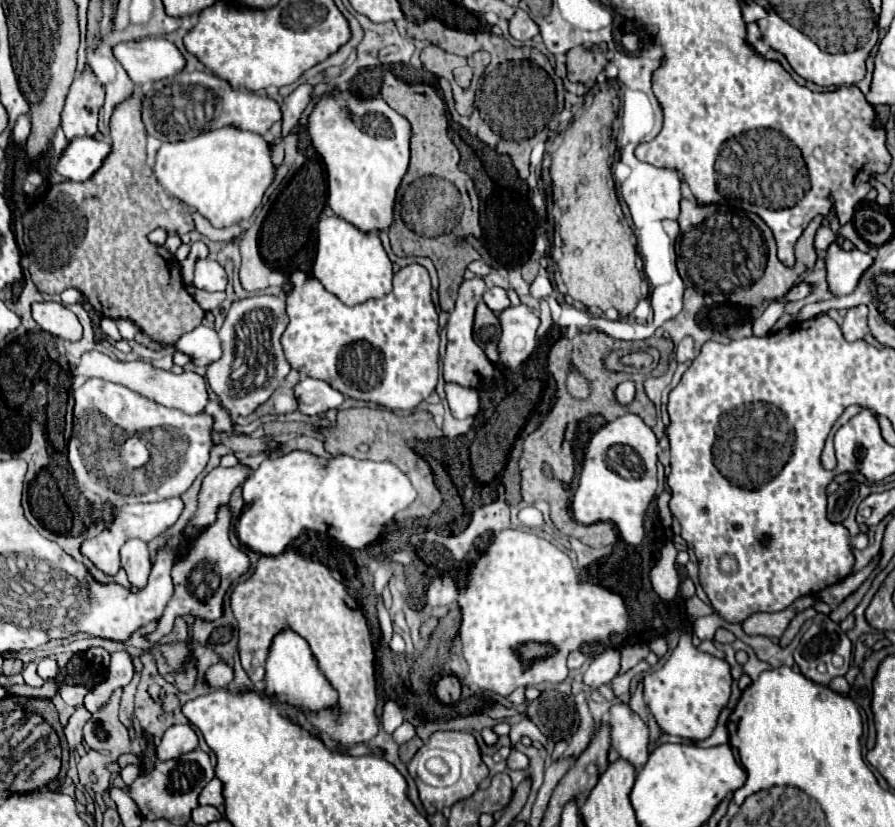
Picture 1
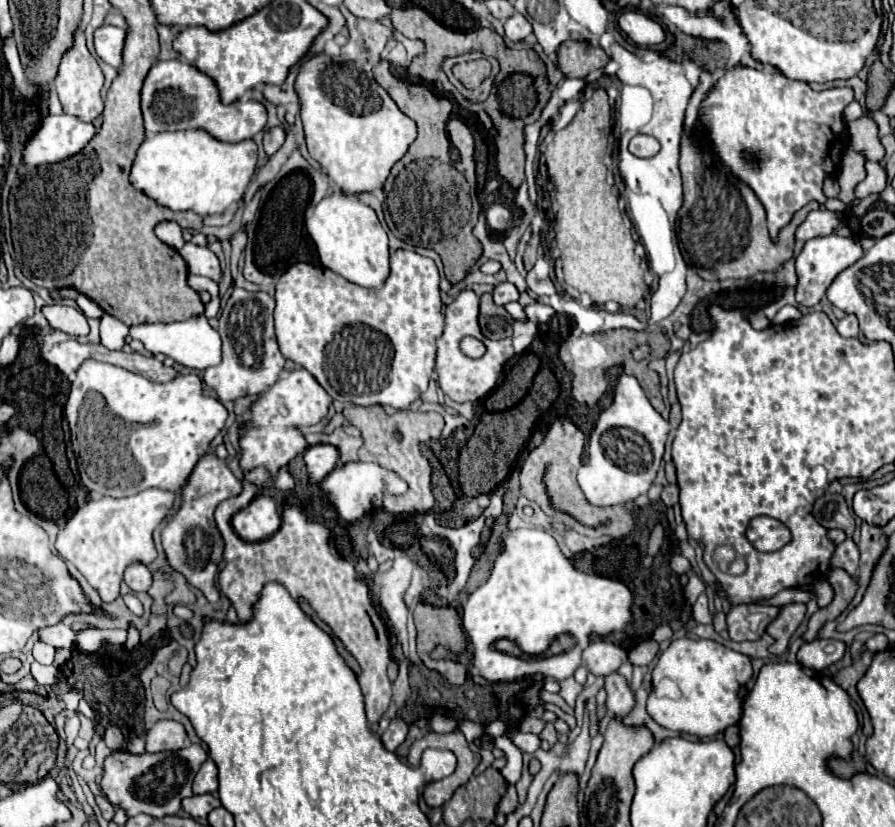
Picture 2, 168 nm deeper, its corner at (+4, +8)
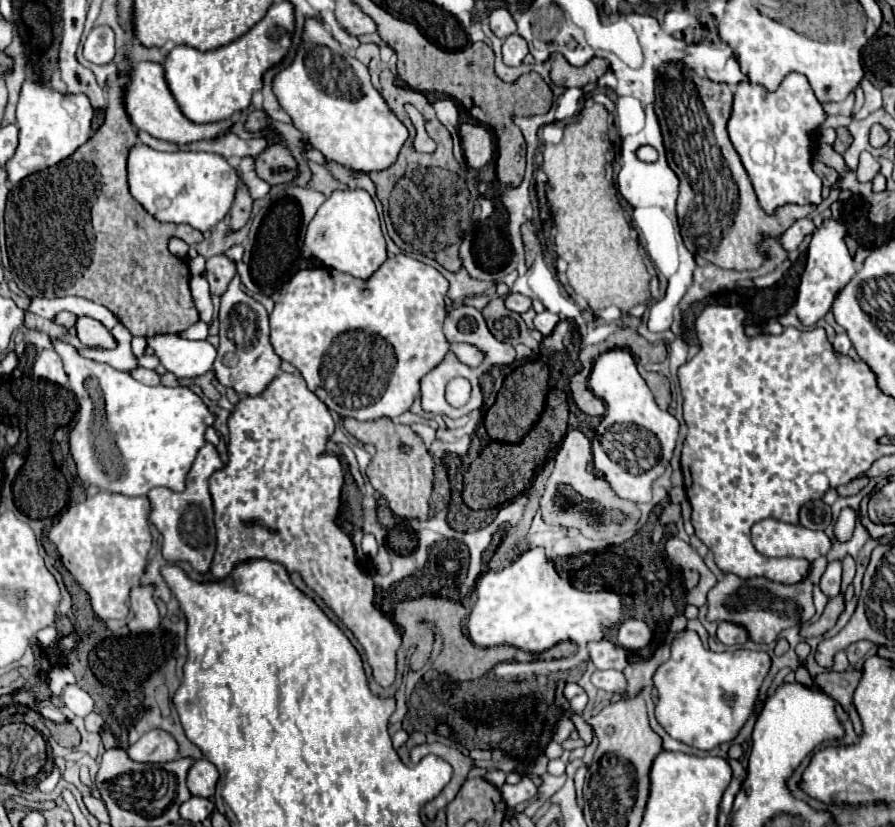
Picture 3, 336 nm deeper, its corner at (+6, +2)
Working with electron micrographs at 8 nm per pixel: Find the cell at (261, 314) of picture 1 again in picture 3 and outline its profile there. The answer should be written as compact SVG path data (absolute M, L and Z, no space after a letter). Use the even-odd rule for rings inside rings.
M239 278L229 284L229 290L221 296L219 306L219 350L215 360L215 374L221 384L237 390L239 396L259 394L277 376L281 358L269 344L269 316L265 308L241 290Z

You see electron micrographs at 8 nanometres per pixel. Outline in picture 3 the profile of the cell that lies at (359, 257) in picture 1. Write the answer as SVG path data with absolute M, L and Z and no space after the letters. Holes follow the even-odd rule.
M335 190L317 210L306 228L304 247L325 266L353 274L355 278L369 278L385 260L385 238L373 198L365 190Z

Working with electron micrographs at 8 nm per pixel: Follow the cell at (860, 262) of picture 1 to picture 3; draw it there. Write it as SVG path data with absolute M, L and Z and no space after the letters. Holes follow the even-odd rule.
M825 218L821 228L817 228L813 234L813 240L807 250L805 272L801 276L797 292L797 302L793 306L803 326L813 326L817 320L821 320L831 310L835 296L847 286L847 282L855 274L853 258L849 256L849 250L845 246L845 236L847 236L847 226L841 218Z

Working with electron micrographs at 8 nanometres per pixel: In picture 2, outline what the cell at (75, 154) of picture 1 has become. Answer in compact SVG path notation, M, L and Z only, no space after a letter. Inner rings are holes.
M61 114L61 116L47 116L39 130L35 132L35 136L25 144L25 152L23 152L23 162L27 166L41 166L41 164L55 164L61 162L65 158L75 156L77 152L81 152L89 140L95 136L95 126L93 124L85 124L75 120L73 116Z

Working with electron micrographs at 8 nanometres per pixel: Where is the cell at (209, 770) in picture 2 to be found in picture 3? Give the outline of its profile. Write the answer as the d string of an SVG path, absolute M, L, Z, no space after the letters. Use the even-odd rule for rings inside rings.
M205 758L195 760L187 772L187 788L191 790L193 796L211 798L215 794L217 780L219 780L217 768Z

